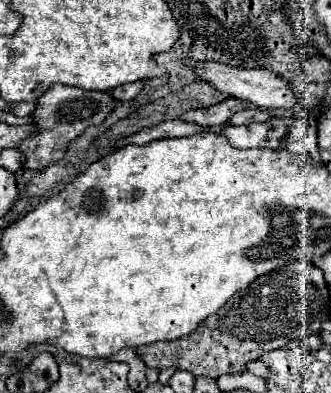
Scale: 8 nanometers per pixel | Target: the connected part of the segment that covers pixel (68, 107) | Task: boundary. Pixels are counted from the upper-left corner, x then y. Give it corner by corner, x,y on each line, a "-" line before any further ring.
52,86
40,100
36,110
36,124
40,126
40,134
34,138
26,138
20,146
24,156
24,170
42,170
48,164
60,160
66,152
70,142
84,134
88,126
100,126
114,110
114,98
108,92
84,92
82,88

